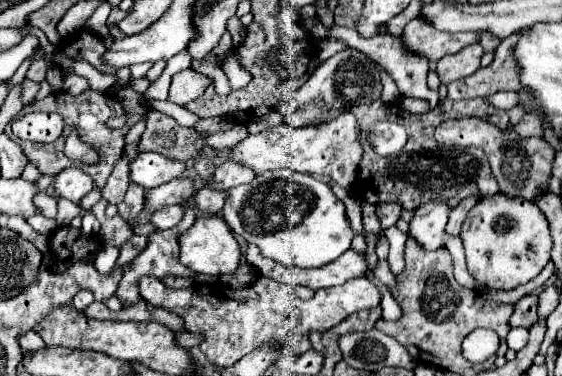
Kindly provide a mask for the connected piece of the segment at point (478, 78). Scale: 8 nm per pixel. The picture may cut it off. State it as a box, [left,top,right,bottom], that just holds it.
[447,29,531,99]

